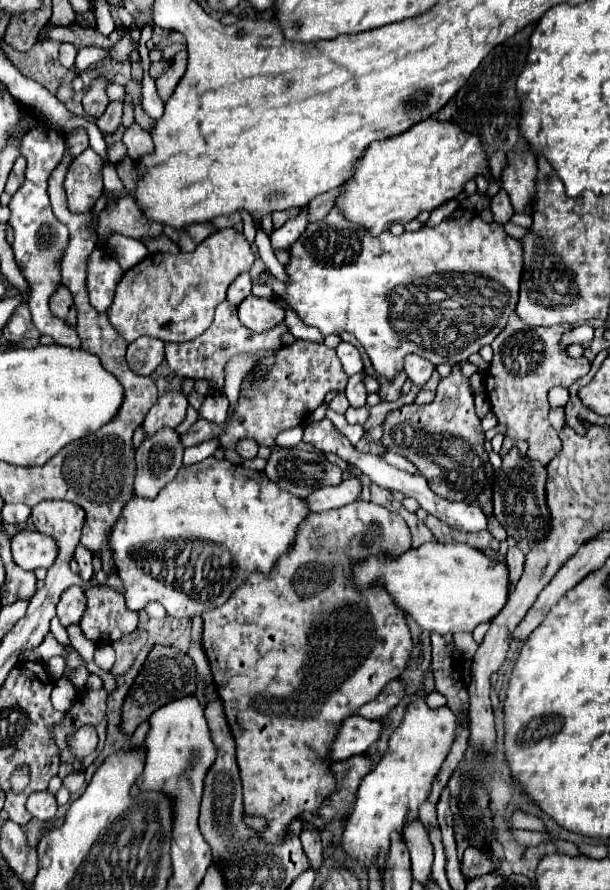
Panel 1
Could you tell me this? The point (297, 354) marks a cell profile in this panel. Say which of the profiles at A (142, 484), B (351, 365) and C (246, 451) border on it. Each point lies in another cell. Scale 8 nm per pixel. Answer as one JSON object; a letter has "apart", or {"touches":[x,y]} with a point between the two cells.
{"A":{"touches":[181,441]},"B":{"touches":[340,363]},"C":{"touches":[245,438]}}

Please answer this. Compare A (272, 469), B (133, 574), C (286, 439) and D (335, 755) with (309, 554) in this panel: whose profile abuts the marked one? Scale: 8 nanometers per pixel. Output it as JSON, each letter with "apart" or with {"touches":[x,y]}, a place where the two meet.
{"A":"apart","B":{"touches":[258,571]},"C":"apart","D":{"touches":[334,737]}}

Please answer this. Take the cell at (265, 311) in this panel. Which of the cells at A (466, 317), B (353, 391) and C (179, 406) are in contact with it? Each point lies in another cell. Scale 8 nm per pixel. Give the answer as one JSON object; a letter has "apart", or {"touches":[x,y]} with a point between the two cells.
{"A":{"touches":[279,303]},"B":"apart","C":"apart"}

